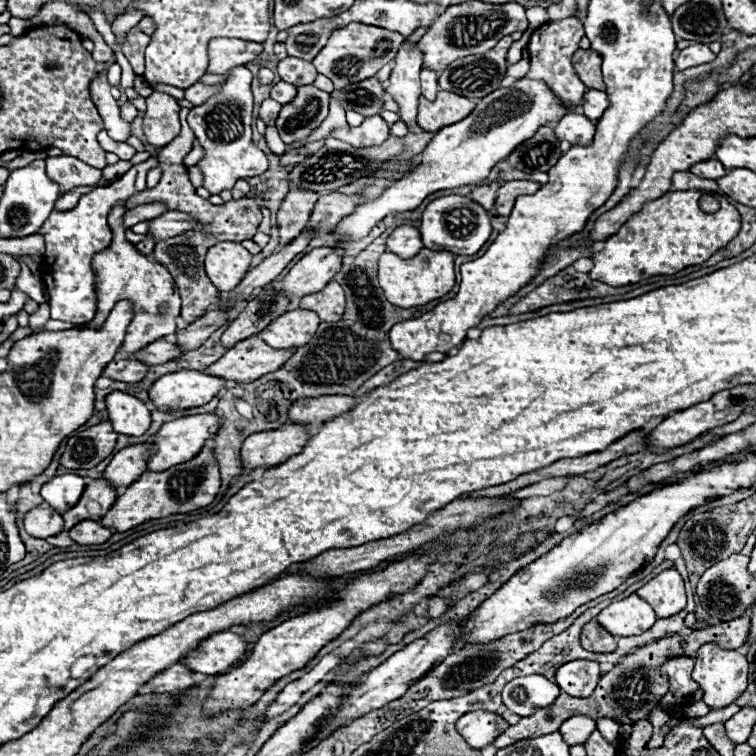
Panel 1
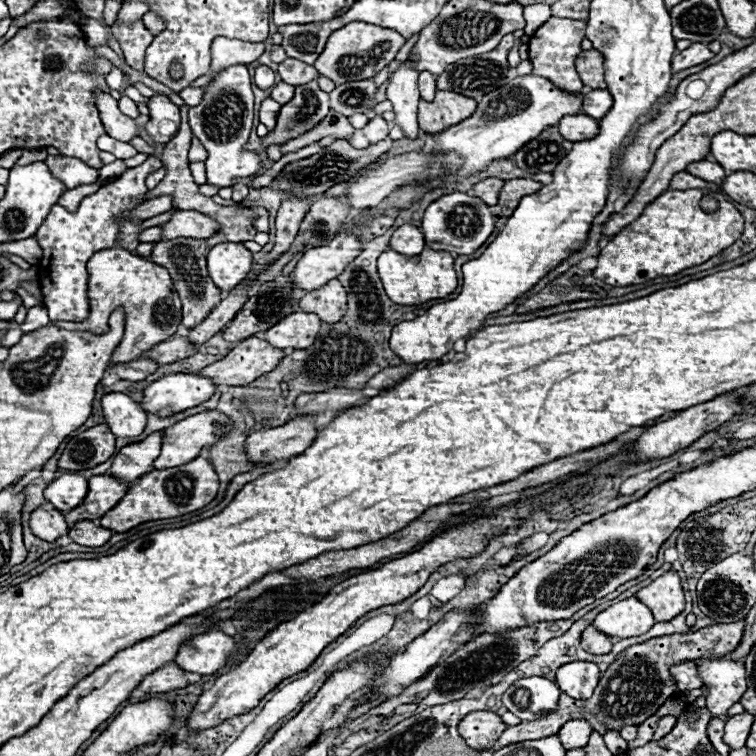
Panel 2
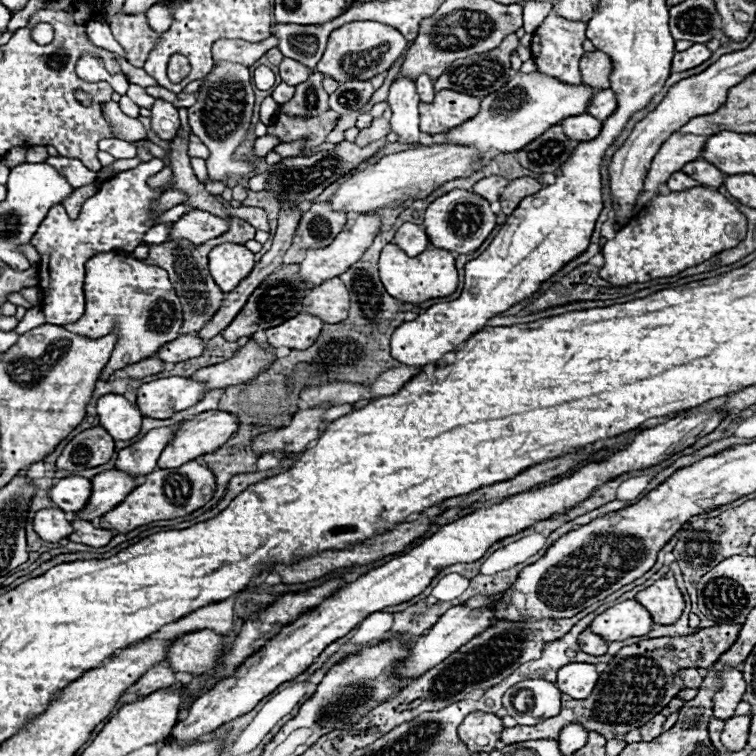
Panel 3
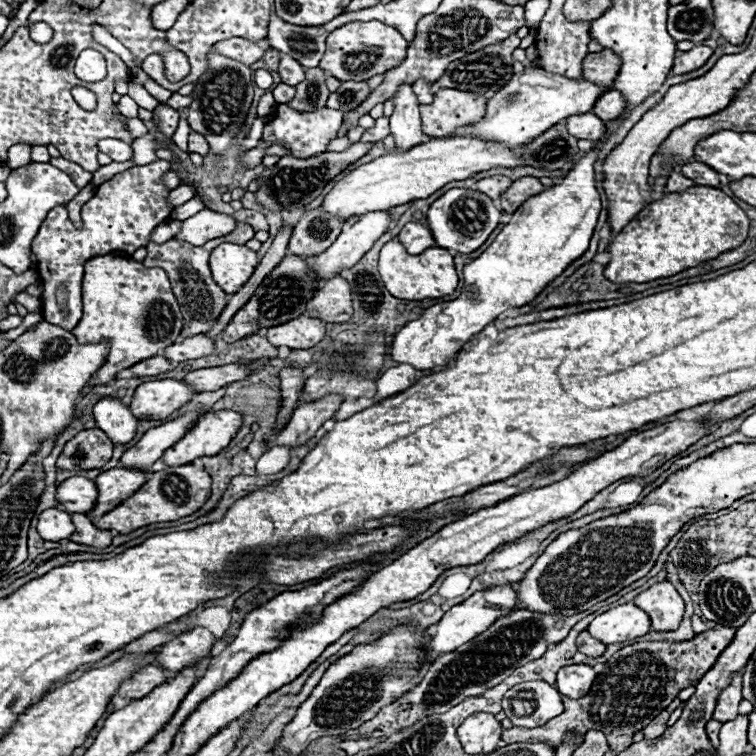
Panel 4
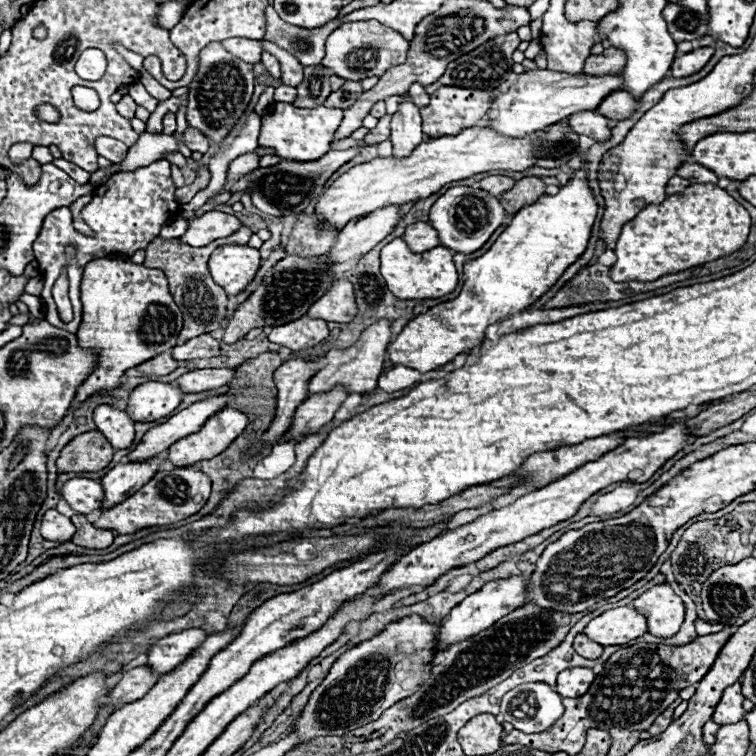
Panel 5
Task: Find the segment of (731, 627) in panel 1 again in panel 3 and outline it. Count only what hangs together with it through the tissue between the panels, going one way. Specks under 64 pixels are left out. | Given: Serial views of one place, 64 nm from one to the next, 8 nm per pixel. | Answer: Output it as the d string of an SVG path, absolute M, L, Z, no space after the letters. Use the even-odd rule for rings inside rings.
M722 624L712 628L702 628L696 634L682 638L652 638L642 640L632 646L624 646L610 660L608 670L604 670L594 686L594 692L584 700L574 700L562 694L562 712L554 718L544 720L536 726L514 726L504 728L502 742L526 742L526 740L558 740L560 732L568 724L582 724L586 730L596 730L602 736L616 738L624 742L630 730L644 726L652 720L676 694L684 688L684 680L678 676L682 668L708 668L722 652L726 652L738 638L738 624Z

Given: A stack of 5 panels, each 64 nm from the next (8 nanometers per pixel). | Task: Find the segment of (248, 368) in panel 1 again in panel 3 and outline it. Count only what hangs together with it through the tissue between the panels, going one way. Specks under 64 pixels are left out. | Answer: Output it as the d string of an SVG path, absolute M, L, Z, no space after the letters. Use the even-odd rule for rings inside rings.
M248 342L230 360L200 368L190 378L202 380L202 384L206 384L210 390L226 388L226 386L244 384L244 382L252 380L262 370L266 370L274 360L276 360L274 354L266 352L256 342Z

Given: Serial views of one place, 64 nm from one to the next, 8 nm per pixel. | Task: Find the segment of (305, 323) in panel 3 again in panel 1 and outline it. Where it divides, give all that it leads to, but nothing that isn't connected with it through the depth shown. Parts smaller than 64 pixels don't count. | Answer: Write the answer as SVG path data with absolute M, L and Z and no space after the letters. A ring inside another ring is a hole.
M292 310L276 318L258 336L276 350L302 348L314 338L318 324L320 324L318 314L310 310Z

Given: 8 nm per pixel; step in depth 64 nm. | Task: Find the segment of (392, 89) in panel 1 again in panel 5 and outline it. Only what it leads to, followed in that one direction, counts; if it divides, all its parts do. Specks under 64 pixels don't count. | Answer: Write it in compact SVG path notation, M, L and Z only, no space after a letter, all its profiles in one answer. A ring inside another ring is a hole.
M404 94L400 110L392 116L392 138L390 140L394 146L394 158L408 156L422 142L420 112L410 102L408 94Z

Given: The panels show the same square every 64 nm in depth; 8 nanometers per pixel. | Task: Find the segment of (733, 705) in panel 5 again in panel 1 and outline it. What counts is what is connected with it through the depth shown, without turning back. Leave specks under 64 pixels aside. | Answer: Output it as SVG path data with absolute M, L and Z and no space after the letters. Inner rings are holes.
M704 644L696 658L694 658L696 666L692 672L692 678L698 680L700 688L704 690L704 702L712 708L712 710L720 710L728 704L732 704L738 696L742 696L742 692L748 686L748 662L746 656L740 654L738 650L720 650L716 644Z

